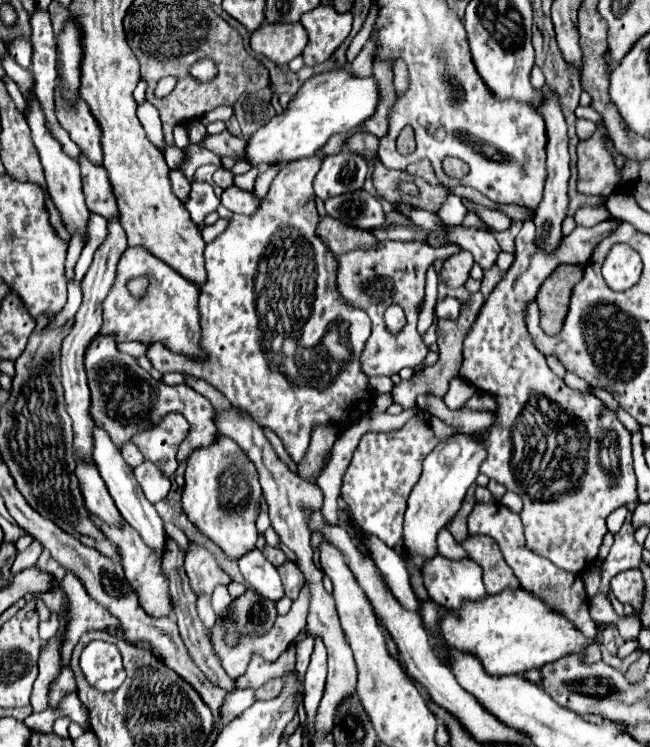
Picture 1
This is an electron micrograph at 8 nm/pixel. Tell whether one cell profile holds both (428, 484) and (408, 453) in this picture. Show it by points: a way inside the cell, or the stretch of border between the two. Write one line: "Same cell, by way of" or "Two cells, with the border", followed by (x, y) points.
Two cells, with the border (402, 532), (403, 519), (410, 492), (412, 492), (422, 475), (424, 460), (430, 455), (430, 452), (434, 451), (434, 448), (437, 448), (439, 442)

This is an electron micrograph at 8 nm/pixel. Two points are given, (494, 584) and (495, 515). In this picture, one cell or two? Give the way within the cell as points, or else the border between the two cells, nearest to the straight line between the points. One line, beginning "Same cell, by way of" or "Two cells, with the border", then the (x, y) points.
Two cells, with the border (469, 535), (483, 534), (494, 539), (502, 551), (506, 564), (514, 571), (521, 587)

